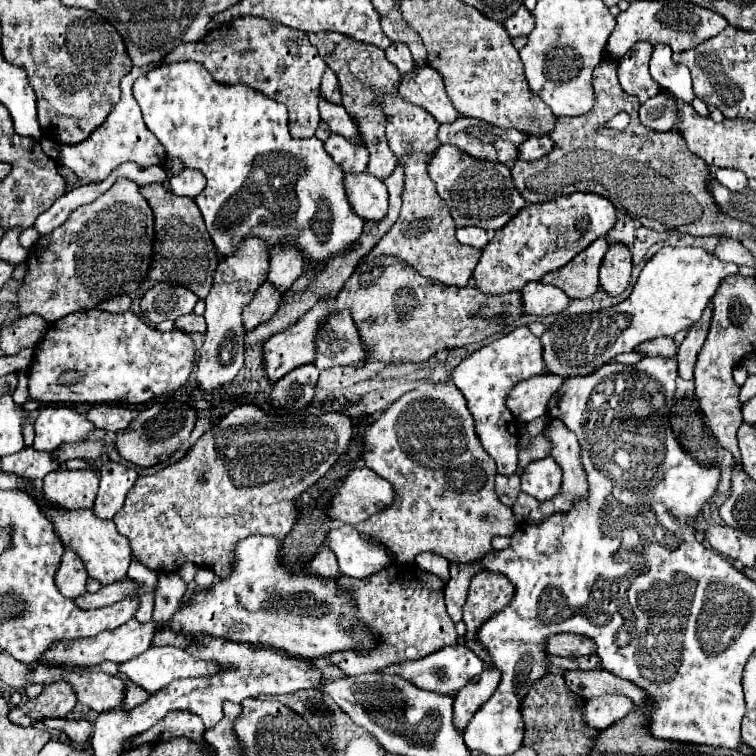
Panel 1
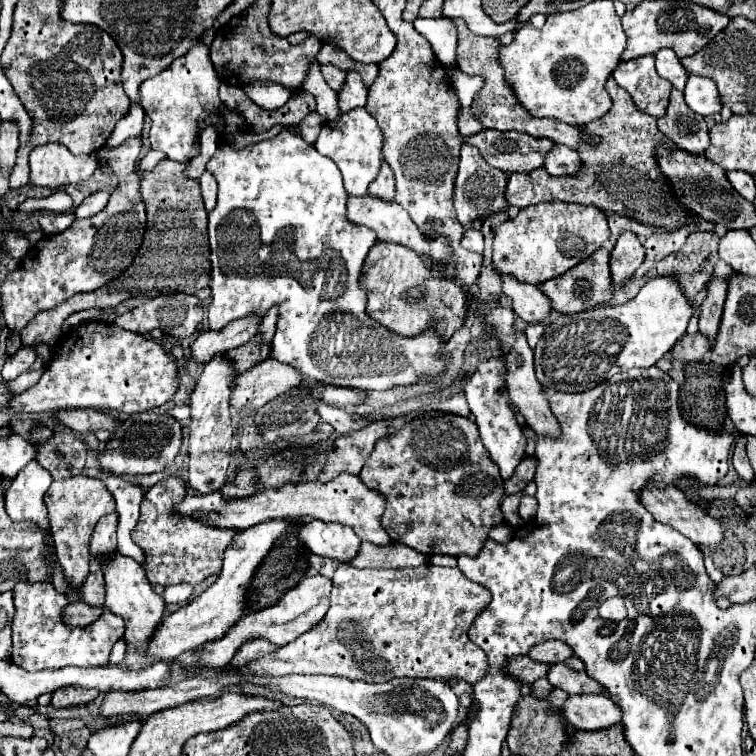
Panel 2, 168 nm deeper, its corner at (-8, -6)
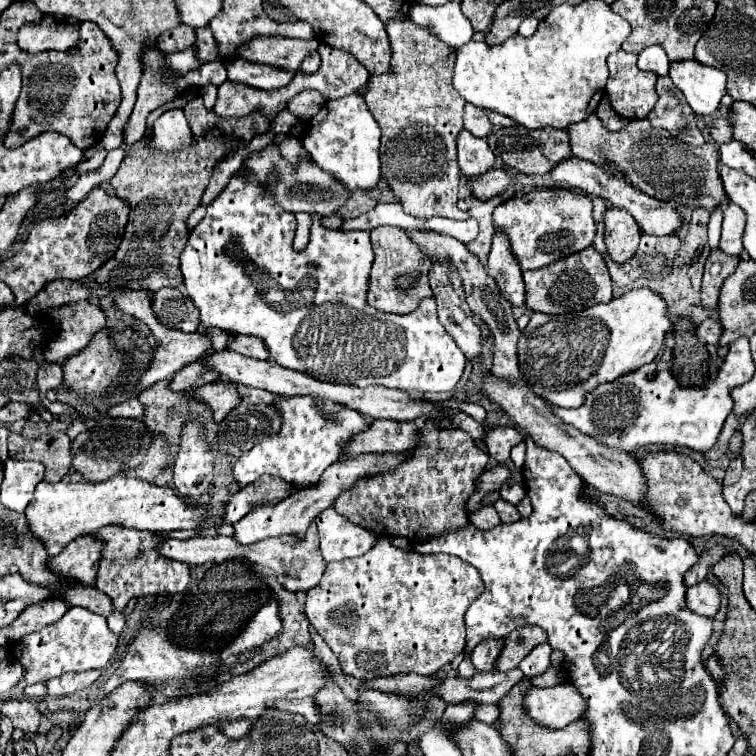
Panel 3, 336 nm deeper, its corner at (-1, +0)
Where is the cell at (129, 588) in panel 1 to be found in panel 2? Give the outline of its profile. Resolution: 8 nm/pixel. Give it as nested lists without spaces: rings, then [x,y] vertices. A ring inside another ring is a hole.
[[[84,602],[68,604],[68,608],[64,610],[68,626],[88,626],[90,622],[98,620],[100,614],[102,614],[100,606],[90,606],[90,604],[84,604]]]

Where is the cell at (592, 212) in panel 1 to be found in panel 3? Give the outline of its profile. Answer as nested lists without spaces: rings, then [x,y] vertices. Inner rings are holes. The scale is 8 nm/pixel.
[[[535,188],[501,202],[493,212],[493,224],[497,230],[507,232],[521,270],[537,270],[593,244],[595,222],[591,208],[591,200],[581,192],[569,188]]]

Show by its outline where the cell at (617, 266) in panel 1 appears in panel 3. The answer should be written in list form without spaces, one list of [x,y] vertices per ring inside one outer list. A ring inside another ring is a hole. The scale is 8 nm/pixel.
[[[607,208],[603,214],[605,222],[605,244],[613,262],[623,264],[635,256],[639,246],[641,230],[633,216],[623,208]]]

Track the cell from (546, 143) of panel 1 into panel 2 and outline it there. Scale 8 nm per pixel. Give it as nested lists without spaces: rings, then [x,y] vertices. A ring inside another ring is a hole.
[[[554,144],[546,158],[544,158],[544,168],[552,176],[562,176],[562,174],[576,174],[580,162],[578,162],[578,152],[572,150],[570,146]]]

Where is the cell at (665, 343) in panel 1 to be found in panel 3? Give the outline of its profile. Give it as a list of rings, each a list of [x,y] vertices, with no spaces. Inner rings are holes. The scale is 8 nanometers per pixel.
[[[707,318],[697,326],[697,336],[699,340],[703,340],[705,344],[717,344],[719,338],[723,334],[723,326],[719,320],[715,318]]]

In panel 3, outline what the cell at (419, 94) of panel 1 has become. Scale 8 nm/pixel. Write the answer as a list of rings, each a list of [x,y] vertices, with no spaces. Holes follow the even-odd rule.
[[[471,104],[465,106],[465,128],[477,138],[487,138],[493,132],[493,124],[487,114],[479,112],[479,108],[471,108]]]

